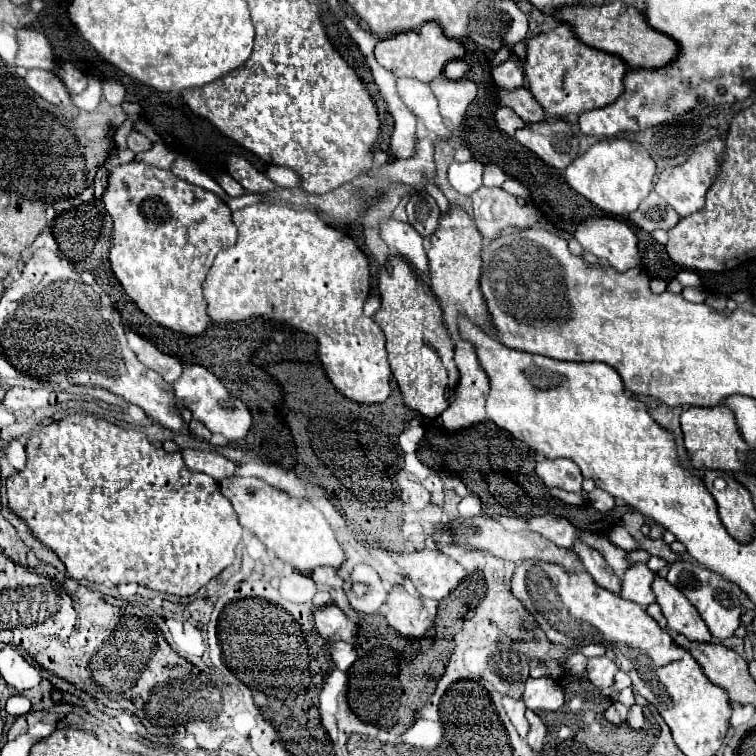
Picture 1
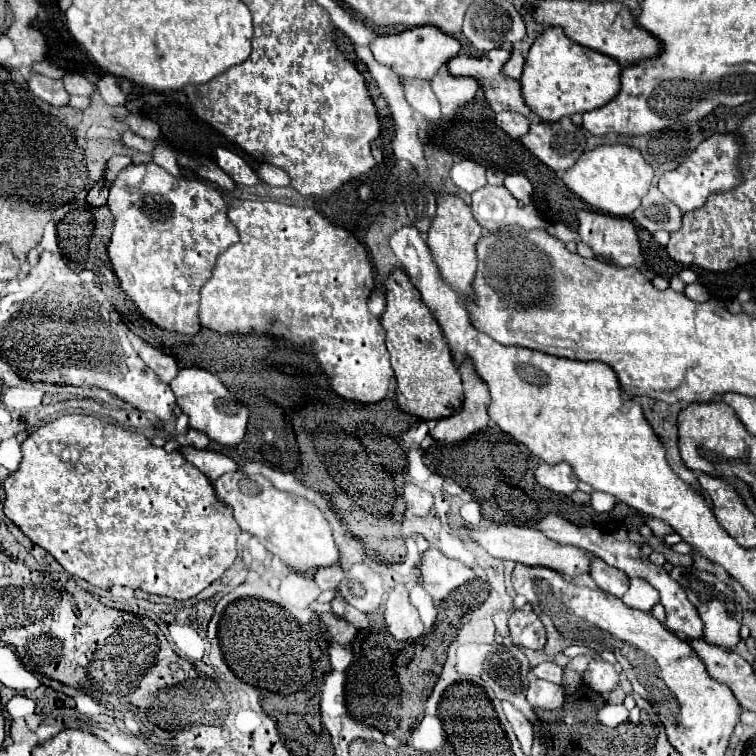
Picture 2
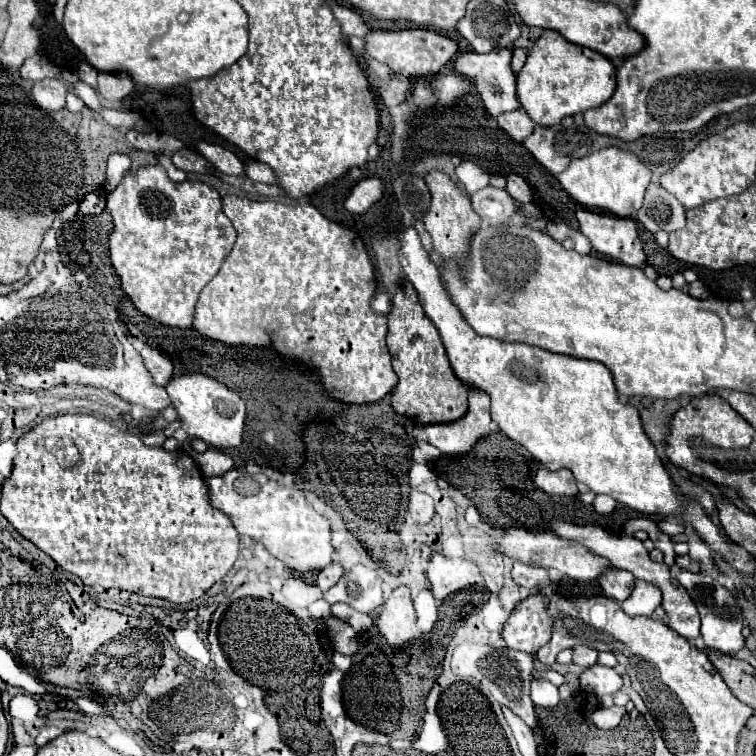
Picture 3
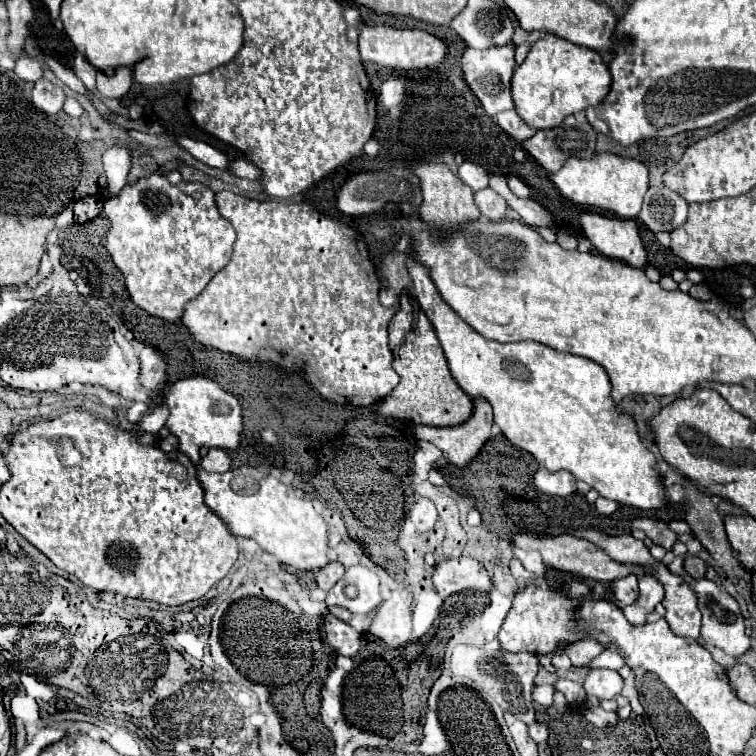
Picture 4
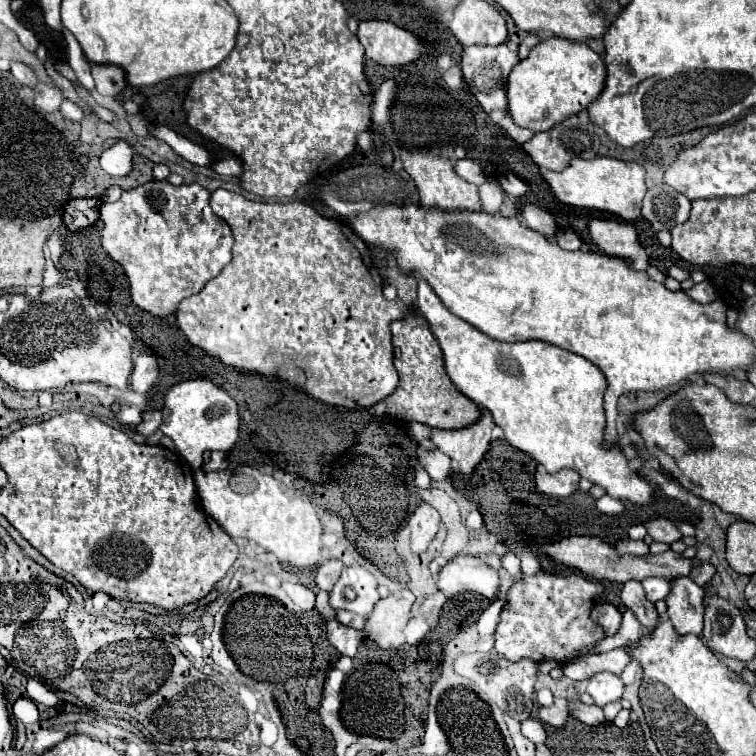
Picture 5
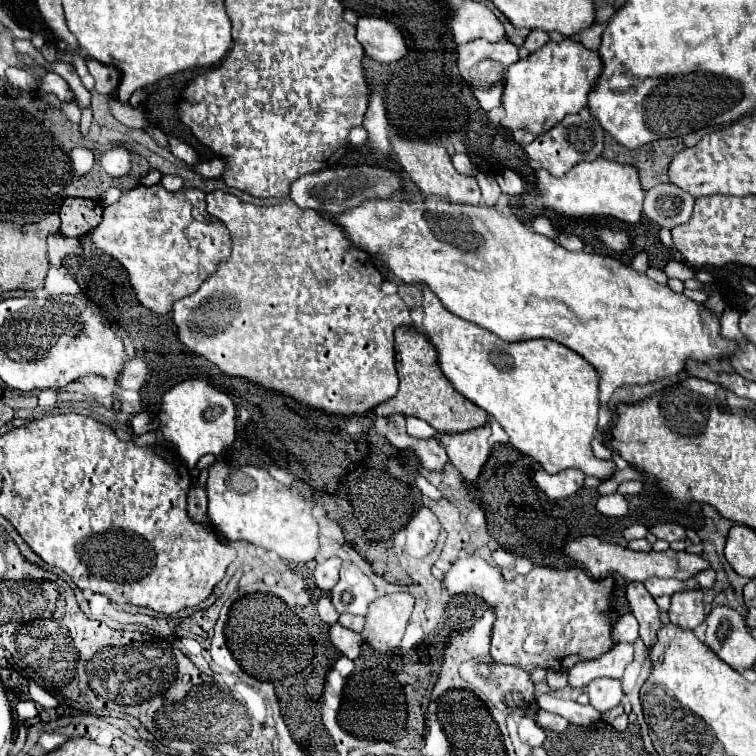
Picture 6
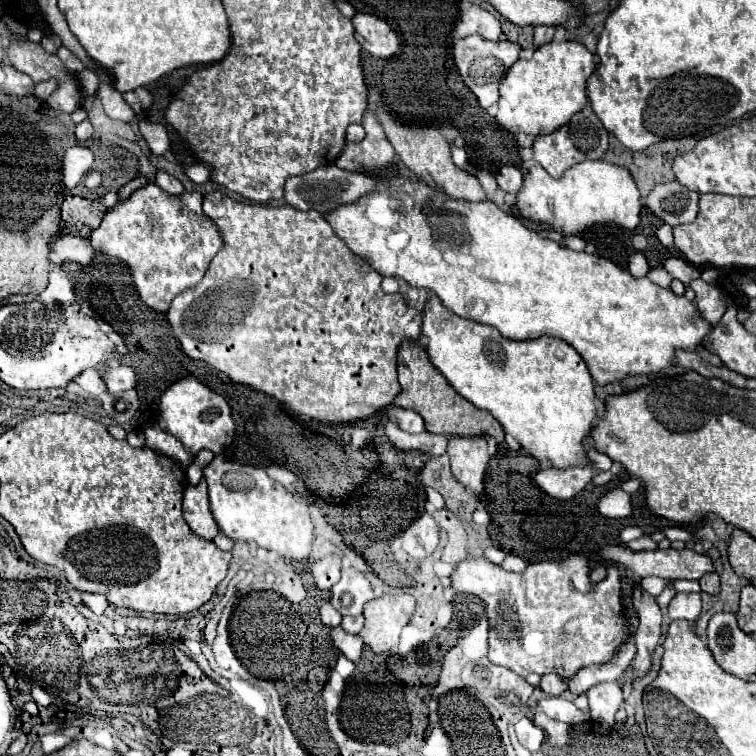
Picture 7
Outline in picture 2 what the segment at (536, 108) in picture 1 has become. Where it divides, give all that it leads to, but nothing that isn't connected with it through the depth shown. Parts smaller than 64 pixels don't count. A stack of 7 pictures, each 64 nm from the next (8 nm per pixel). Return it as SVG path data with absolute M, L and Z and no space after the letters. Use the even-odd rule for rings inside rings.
M494 48L482 58L468 58L468 56L456 56L448 62L448 72L452 76L476 76L482 80L482 88L486 94L488 104L494 112L512 110L526 118L536 118L534 110L526 104L522 96L520 82L504 78L502 66L510 58L510 52L504 48Z

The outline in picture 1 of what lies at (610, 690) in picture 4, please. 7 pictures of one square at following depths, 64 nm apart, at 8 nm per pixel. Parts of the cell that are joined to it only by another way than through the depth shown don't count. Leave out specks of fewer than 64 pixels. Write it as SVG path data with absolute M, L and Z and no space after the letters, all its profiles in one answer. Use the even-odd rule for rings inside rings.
M596 656L588 658L588 680L598 688L608 688L614 684L614 674L618 672L618 666L608 656Z

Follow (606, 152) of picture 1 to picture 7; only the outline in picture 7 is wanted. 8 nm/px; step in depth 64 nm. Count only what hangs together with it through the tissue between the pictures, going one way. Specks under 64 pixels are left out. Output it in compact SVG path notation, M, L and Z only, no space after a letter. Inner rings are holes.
M592 160L568 168L558 180L542 166L534 166L524 178L516 206L524 218L548 222L562 234L580 234L594 224L618 224L626 230L634 230L640 222L642 198L628 168L604 160Z

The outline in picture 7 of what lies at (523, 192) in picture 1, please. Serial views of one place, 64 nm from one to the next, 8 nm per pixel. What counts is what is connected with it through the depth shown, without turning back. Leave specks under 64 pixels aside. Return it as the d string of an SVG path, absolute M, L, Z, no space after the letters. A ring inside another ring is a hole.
M504 166L500 172L498 172L498 186L504 190L504 192L510 192L510 194L516 194L520 190L520 186L523 183L523 175L518 172L514 166Z

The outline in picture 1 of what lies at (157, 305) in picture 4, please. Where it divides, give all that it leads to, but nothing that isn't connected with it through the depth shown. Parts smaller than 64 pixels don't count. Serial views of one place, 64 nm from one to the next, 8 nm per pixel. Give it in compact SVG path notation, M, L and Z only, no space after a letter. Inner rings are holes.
M136 160L120 166L110 170L108 188L102 198L102 208L110 212L110 220L114 222L114 236L110 246L112 272L124 286L124 292L148 318L174 332L190 336L202 334L210 322L210 316L206 316L202 284L212 268L216 254L236 244L236 226L232 222L230 208L210 190L188 184L186 180L172 176L168 170L160 170Z

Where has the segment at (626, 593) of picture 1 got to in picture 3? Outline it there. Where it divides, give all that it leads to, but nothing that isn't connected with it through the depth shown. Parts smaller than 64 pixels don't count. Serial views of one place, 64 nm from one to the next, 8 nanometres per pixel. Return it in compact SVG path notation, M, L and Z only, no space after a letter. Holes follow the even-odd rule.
M636 580L634 592L628 596L628 600L622 602L622 608L630 616L652 616L654 610L660 606L662 592L654 584L646 584L644 580Z

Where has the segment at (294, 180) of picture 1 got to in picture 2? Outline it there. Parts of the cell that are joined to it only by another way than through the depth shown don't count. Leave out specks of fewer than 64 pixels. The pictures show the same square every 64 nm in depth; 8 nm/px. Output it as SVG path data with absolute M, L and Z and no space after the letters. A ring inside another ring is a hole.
M262 164L258 168L258 176L270 186L290 186L290 176L282 168L272 164Z

